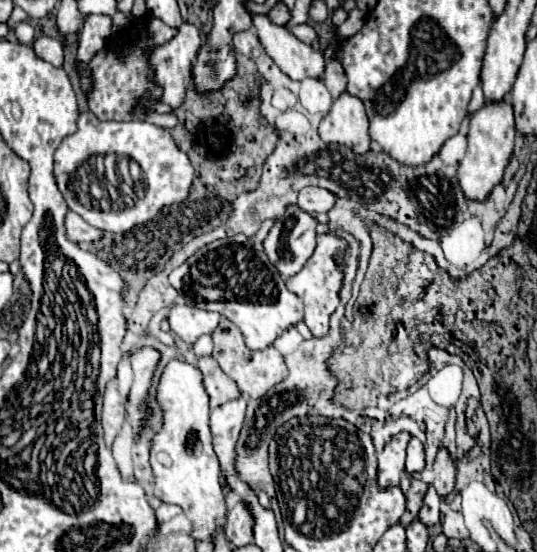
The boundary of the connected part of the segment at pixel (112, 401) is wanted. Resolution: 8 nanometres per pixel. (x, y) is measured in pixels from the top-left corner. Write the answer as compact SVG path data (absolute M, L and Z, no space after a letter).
M110 380L104 390L104 408L102 408L102 428L106 446L112 446L114 438L122 430L126 420L126 398L118 392L116 380Z

